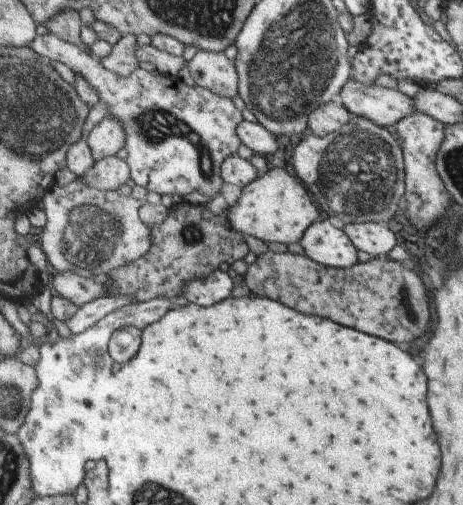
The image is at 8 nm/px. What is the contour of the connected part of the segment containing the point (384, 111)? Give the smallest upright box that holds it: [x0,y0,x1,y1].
[339,78,416,128]

